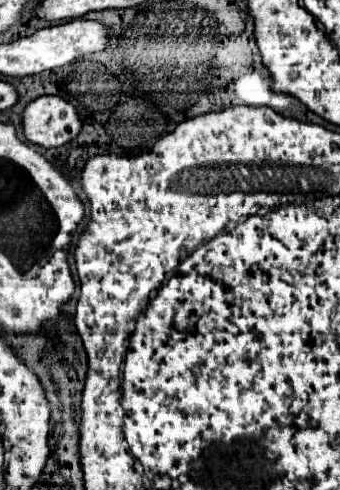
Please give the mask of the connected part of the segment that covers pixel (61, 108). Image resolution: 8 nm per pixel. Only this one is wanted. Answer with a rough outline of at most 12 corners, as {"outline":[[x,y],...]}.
{"outline":[[42,95],[22,111],[30,143],[60,147],[80,133],[76,109]]}

